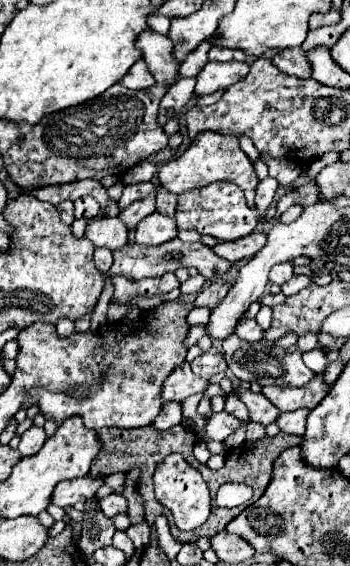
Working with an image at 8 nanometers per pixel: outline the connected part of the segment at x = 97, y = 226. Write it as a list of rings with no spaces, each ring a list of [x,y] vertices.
[[[103,218],[87,226],[85,238],[93,242],[95,248],[109,248],[119,250],[123,244],[129,242],[127,238],[127,226],[119,218]]]

